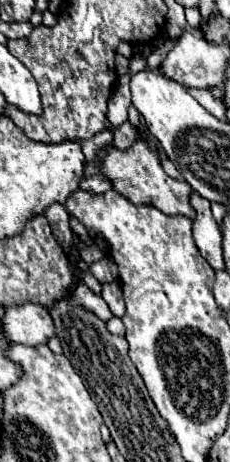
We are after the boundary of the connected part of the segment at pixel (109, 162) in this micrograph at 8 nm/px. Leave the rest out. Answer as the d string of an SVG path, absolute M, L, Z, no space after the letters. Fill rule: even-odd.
M131 105L129 107L129 123L135 129L135 141L129 149L117 149L117 147L109 147L103 155L103 159L99 161L99 173L111 181L111 187L115 191L119 191L119 195L127 195L127 199L131 199L131 203L139 203L139 205L153 205L159 211L163 211L165 215L187 215L187 217L195 217L195 211L189 205L189 195L191 195L191 185L185 181L177 181L171 179L159 161L159 151L155 147L155 141L149 137L149 133L141 127L139 121L139 111Z

